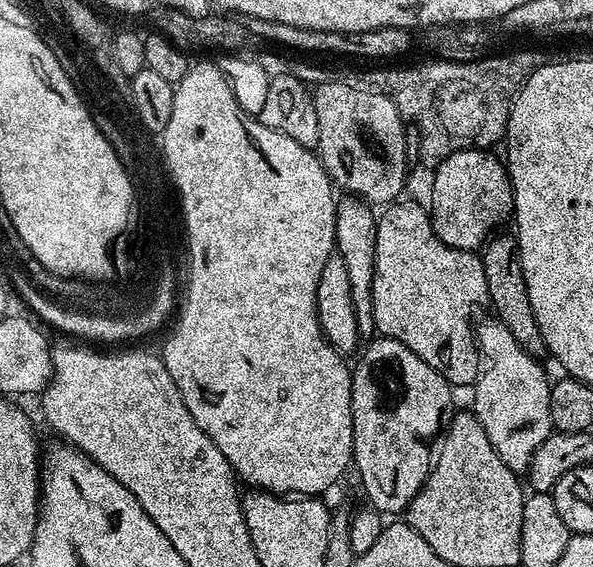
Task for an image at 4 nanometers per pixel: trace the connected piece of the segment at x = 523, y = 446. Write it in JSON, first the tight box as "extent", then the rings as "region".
{"extent":[472,316,552,476],"region":[[[489,316],[477,323],[476,337],[478,339],[478,348],[480,351],[481,373],[478,375],[478,381],[472,387],[474,393],[474,406],[472,412],[484,424],[484,432],[488,432],[488,440],[492,448],[508,464],[512,473],[522,476],[529,471],[532,464],[532,458],[536,448],[548,440],[552,432],[550,424],[550,387],[551,379],[546,379],[546,374],[542,371],[542,362],[533,358],[523,346],[518,343],[516,336],[508,332],[508,328],[503,322],[498,321],[497,317]]]}

